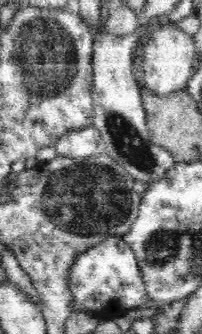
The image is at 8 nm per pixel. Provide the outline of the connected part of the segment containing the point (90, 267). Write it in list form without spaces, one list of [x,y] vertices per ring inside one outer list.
[[[120,236],[106,238],[81,252],[69,265],[65,283],[71,293],[71,309],[75,313],[78,313],[78,309],[88,309],[90,301],[104,301],[108,305],[116,305],[118,309],[127,311],[142,307],[148,299],[146,284],[143,282],[135,252]]]

